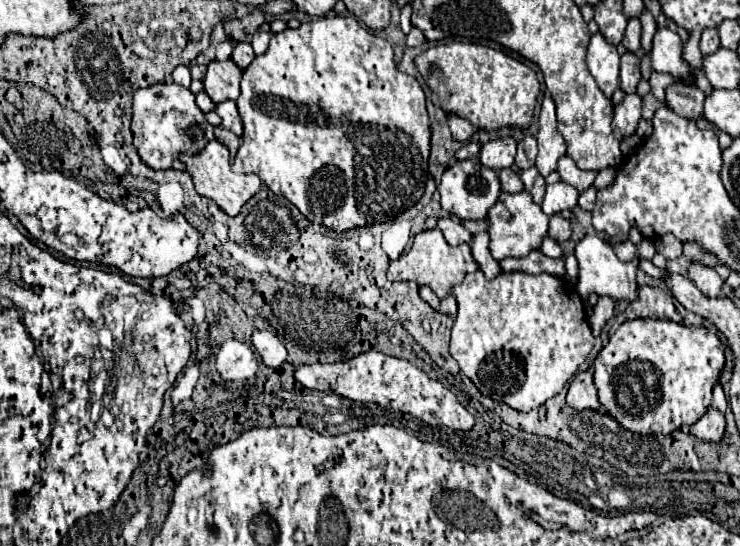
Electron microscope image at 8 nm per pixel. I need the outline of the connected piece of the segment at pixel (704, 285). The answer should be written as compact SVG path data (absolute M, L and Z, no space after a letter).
M692 262L690 270L688 270L688 278L700 288L700 292L708 298L716 298L720 294L720 288L724 284L724 280L716 274L714 268L710 266L704 266L704 264L698 264L698 262Z

